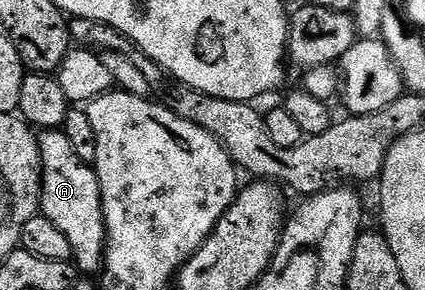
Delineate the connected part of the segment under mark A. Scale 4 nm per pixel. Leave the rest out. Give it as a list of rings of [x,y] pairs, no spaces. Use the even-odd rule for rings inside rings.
[[[63,128],[45,129],[39,134],[40,145],[40,207],[39,212],[70,243],[74,264],[81,274],[99,274],[104,260],[104,247],[108,244],[102,195],[95,168],[89,162],[78,159],[70,139]]]

